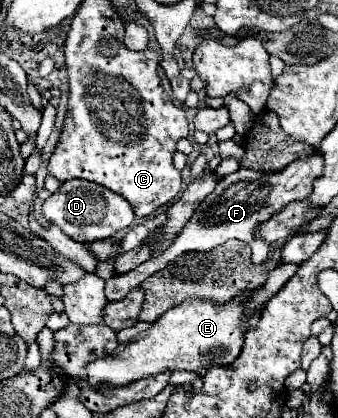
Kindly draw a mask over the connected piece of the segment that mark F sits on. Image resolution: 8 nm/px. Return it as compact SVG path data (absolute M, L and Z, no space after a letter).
M316 151L314 155L310 155L306 159L296 159L296 163L290 163L284 169L274 171L274 173L240 167L236 173L224 177L216 185L216 189L198 205L198 211L194 211L194 215L190 217L190 223L186 223L186 227L180 231L178 239L174 239L174 243L162 255L152 257L150 261L138 265L134 271L130 271L126 275L112 277L106 281L108 301L122 299L132 287L146 281L152 273L156 273L160 267L166 267L172 259L176 259L182 253L210 251L212 247L216 247L216 239L234 237L234 239L248 241L248 245L252 247L252 261L264 263L270 245L262 243L254 235L254 231L258 229L258 223L262 223L262 219L270 219L270 215L276 215L278 211L282 211L282 207L286 207L286 203L308 199L312 181L318 179L318 175L322 175L322 153L320 151Z

